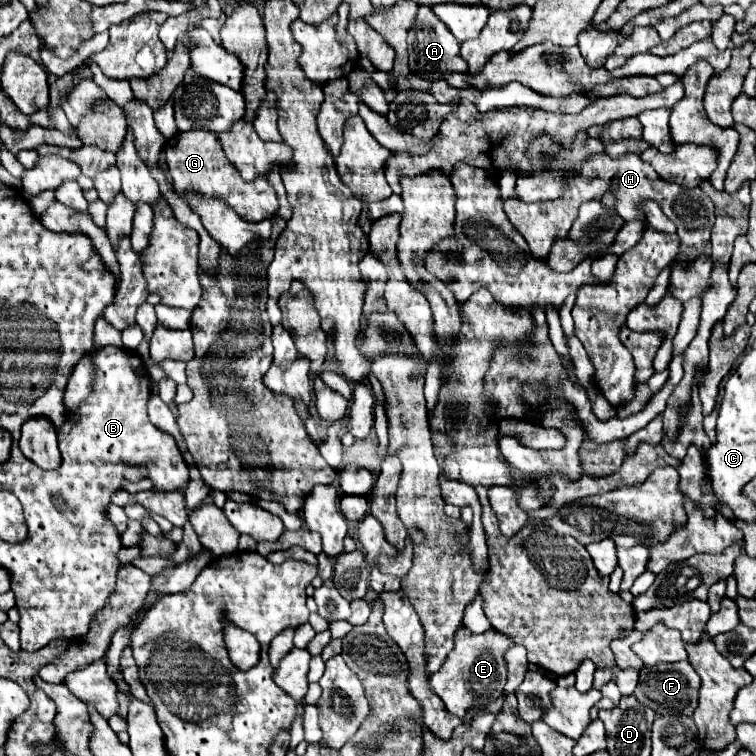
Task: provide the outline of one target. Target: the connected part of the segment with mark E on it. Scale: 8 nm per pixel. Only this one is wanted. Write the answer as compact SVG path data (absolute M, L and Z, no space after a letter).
M460 628L454 636L454 648L446 656L442 668L430 674L430 690L442 698L446 710L458 718L464 718L468 710L486 706L488 702L504 694L506 684L506 662L502 654L512 646L508 636L490 630L486 634L472 634L468 628Z

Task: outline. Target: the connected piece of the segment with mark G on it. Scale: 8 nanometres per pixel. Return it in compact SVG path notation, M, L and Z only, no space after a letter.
M176 132L176 136L172 136L172 140L166 142L166 164L172 176L172 184L180 196L182 190L186 190L186 186L196 188L204 196L222 196L248 222L262 222L278 210L278 200L268 180L256 178L252 182L244 182L242 176L236 172L236 166L232 166L232 162L224 156L224 150L220 148L212 132Z

